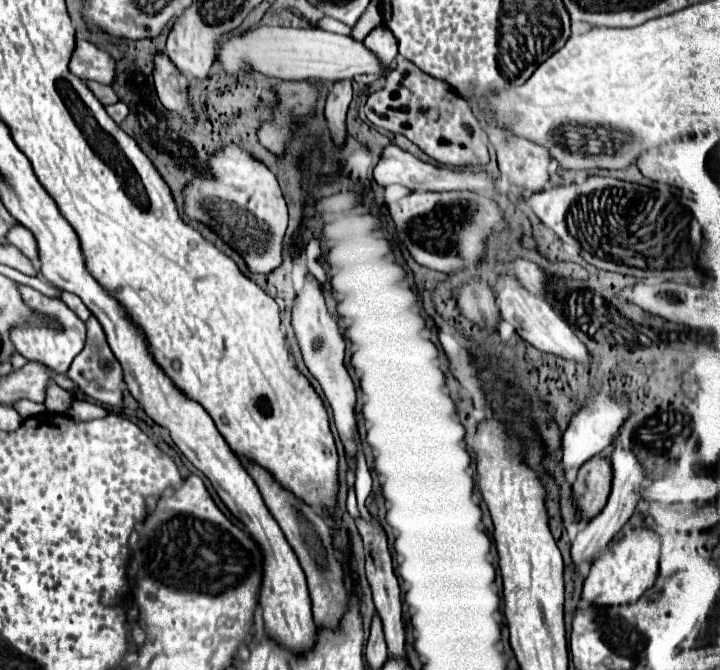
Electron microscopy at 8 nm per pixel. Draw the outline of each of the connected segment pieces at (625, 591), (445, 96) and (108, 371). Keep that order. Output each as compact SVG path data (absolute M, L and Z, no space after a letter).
M632 528L620 540L616 540L606 554L600 554L584 582L582 598L590 604L612 606L612 604L630 604L636 602L648 588L652 588L658 574L660 558L660 536L648 528Z
M398 58L396 66L392 64L392 72L386 76L382 88L368 96L364 112L374 126L406 136L424 154L444 166L484 168L490 160L480 120L474 118L468 102L450 84L420 72L410 60Z
M90 316L88 322L86 322L86 346L84 350L74 358L70 370L68 370L68 378L72 382L76 382L88 398L94 398L94 400L100 400L108 406L118 406L122 402L122 366L120 362L114 358L108 342L106 342L106 334L100 326L100 322L96 320L96 316Z

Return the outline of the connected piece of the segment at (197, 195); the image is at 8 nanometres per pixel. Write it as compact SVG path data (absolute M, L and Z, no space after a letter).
M234 142L222 144L212 154L208 172L212 178L196 178L184 188L186 216L214 230L242 256L250 272L268 274L276 270L282 264L282 242L288 226L288 210L276 176Z

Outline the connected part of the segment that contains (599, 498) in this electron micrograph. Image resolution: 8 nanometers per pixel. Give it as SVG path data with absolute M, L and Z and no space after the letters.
M592 458L580 466L576 482L572 484L572 496L578 504L580 522L590 522L606 504L612 484L612 466L608 458Z

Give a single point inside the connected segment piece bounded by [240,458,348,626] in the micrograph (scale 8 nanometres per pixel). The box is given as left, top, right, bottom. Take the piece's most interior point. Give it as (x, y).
(307, 533)

